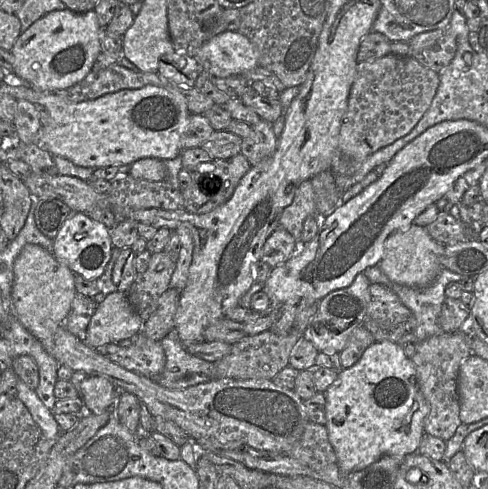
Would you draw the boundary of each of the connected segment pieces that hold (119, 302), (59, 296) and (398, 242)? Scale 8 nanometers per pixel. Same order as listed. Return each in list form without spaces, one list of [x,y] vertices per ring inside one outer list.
[[[111,292],[97,304],[84,343],[93,349],[109,343],[118,344],[141,332],[143,322],[126,293]]]
[[[26,244],[14,262],[11,300],[20,323],[38,340],[53,336],[68,316],[75,289],[75,274],[37,244]]]
[[[411,224],[408,228],[401,228],[387,238],[383,258],[378,265],[395,283],[410,287],[425,287],[444,269],[441,265],[444,249],[445,246],[435,241],[425,227]]]

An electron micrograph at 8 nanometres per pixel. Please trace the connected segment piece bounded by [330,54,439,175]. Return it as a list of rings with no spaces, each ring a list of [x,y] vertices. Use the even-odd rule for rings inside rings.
[[[389,54],[375,61],[358,62],[356,75],[348,96],[338,146],[330,170],[334,175],[352,175],[373,153],[407,135],[428,110],[439,86],[439,74],[421,65],[411,56]]]

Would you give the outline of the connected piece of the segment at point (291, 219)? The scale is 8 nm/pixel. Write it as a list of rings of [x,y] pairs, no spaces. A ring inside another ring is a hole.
[[[305,180],[298,185],[293,201],[280,214],[279,227],[284,228],[300,241],[303,222],[308,216],[317,216],[311,180]]]

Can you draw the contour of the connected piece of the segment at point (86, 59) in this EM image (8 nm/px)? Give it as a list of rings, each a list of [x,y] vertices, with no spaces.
[[[68,8],[51,11],[36,20],[15,41],[10,50],[14,58],[13,73],[33,89],[43,92],[68,88],[83,80],[92,70],[96,57],[102,52],[103,30],[93,10],[85,13],[75,13]]]

